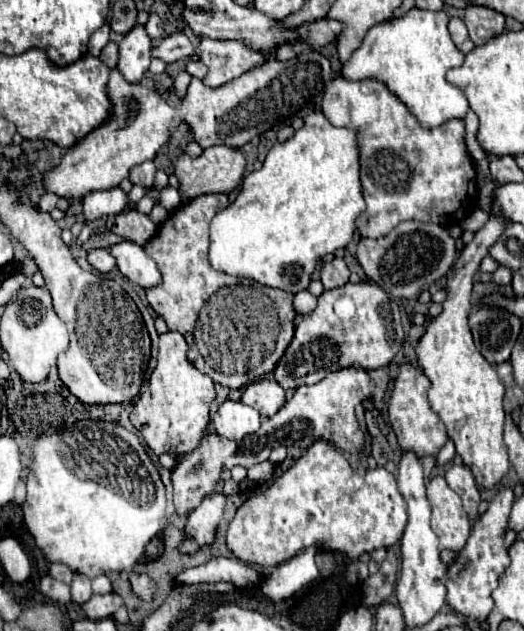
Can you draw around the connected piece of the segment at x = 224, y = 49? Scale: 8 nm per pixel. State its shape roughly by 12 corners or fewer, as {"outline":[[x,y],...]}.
{"outline":[[201,38],[203,82],[225,86],[265,60],[237,40]]}

